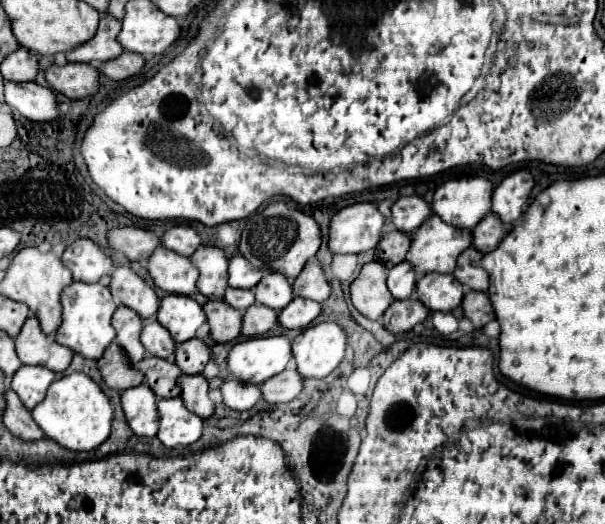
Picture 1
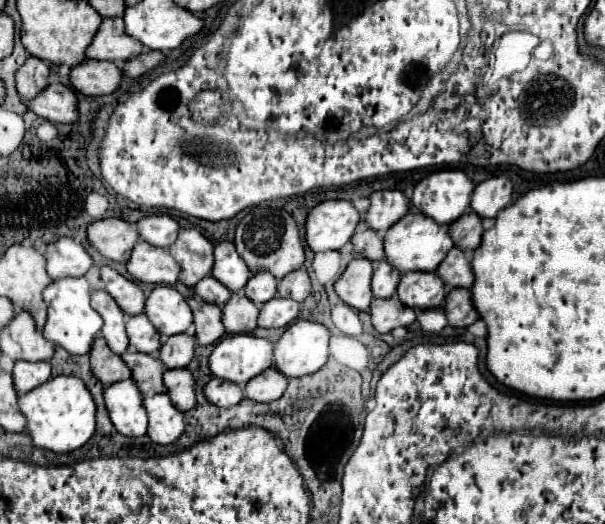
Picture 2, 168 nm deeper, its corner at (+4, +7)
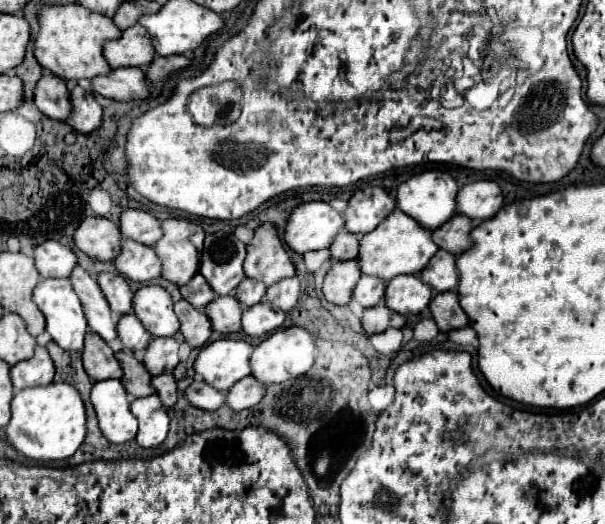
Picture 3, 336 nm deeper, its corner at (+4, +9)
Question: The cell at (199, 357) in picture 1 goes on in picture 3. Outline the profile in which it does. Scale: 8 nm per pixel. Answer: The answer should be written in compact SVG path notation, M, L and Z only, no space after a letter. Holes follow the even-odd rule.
M152 338L146 354L144 354L144 366L148 368L150 376L158 376L164 372L172 372L178 364L178 346L180 338Z

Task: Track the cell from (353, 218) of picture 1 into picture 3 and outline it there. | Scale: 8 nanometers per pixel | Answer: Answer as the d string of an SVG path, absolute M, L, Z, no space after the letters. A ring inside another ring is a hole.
M306 202L292 210L284 230L284 242L292 252L304 254L328 248L342 228L344 216L340 212L326 202Z

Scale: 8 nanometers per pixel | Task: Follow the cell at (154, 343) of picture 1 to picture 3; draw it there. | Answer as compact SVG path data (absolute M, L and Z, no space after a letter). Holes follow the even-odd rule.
M124 314L120 316L118 320L118 326L116 326L116 332L118 332L118 338L120 342L124 344L126 350L144 350L150 342L150 334L144 330L144 326L140 324L140 320L134 316L134 314Z

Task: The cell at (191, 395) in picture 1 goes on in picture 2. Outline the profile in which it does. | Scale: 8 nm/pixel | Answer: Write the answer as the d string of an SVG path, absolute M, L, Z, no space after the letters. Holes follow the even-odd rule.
M174 368L164 372L164 384L168 388L168 396L172 404L180 412L192 410L196 406L196 392L194 392L194 376L188 368Z

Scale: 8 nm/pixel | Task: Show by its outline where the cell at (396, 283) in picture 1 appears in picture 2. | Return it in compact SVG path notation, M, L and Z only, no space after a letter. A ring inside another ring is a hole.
M386 260L378 262L372 276L372 292L376 298L392 298L396 294L396 286L400 282L400 272L394 270Z

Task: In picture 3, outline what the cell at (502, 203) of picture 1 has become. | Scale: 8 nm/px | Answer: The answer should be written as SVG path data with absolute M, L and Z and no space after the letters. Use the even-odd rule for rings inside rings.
M478 180L460 188L458 196L458 214L468 216L470 220L488 220L502 208L502 192L496 182Z

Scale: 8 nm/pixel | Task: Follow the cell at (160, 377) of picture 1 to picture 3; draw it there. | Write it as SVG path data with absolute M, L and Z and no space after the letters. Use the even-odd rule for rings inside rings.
M122 350L122 352L116 352L114 356L124 370L120 382L124 382L124 388L132 398L144 398L144 396L154 394L154 390L150 388L150 378L152 376L146 372L144 364L134 358L132 352Z

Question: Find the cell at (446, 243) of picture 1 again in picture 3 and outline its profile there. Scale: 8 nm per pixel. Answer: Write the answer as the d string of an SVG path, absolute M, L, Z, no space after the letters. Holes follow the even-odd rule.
M394 210L388 218L382 220L382 224L378 224L372 232L360 238L360 252L356 258L360 264L360 272L376 276L384 282L400 274L418 274L438 250L438 246L432 242L430 236L432 232L424 230L414 218L406 216L400 210Z

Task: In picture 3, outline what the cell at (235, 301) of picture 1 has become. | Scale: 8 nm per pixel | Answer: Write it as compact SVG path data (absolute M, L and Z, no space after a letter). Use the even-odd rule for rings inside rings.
M196 274L188 284L180 286L180 294L182 294L184 300L188 300L200 312L204 310L204 306L208 302L212 302L216 298L214 292L212 292L212 288L206 284L206 280L200 274Z

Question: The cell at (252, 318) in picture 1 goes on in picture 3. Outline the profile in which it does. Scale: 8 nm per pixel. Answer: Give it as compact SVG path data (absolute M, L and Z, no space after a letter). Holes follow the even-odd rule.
M222 296L212 300L208 308L204 308L214 332L220 334L236 334L240 332L240 318L242 318L242 306L234 296Z

